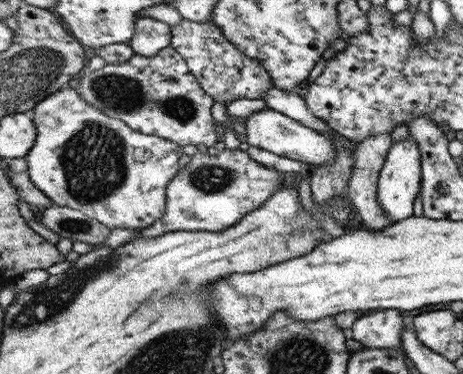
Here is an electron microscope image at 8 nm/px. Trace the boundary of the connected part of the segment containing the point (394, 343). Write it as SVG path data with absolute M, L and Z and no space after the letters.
M376 310L357 317L349 332L364 348L401 350L406 355L402 349L404 327L400 310Z

